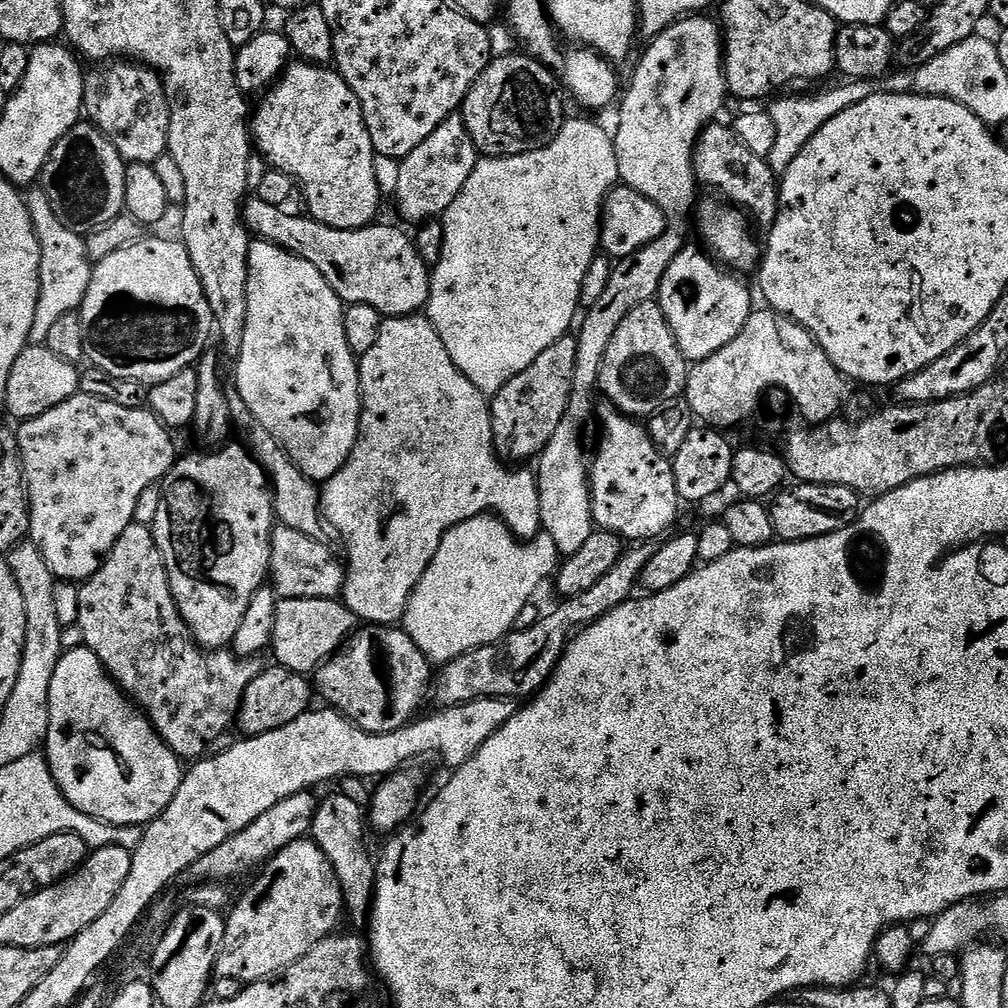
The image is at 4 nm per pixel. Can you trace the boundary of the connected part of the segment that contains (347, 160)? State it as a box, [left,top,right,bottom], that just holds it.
[250,62,380,230]

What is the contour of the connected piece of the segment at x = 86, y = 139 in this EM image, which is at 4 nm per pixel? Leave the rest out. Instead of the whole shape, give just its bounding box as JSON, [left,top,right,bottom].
[42,122,126,234]

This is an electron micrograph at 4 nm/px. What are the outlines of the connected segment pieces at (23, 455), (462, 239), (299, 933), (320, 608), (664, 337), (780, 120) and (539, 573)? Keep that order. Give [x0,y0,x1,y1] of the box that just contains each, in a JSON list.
[[15,391,178,582],[426,119,620,394],[215,838,345,986],[271,598,356,677],[598,300,689,418],[766,76,910,174],[402,514,562,666]]

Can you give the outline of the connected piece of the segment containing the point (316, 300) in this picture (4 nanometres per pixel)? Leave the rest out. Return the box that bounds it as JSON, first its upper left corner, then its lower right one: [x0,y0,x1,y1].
[235,238,360,482]

